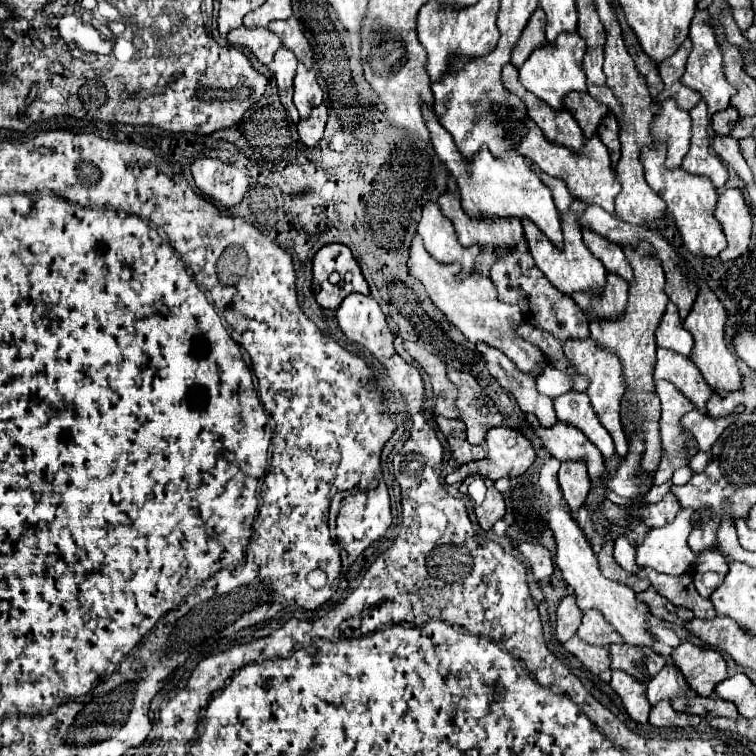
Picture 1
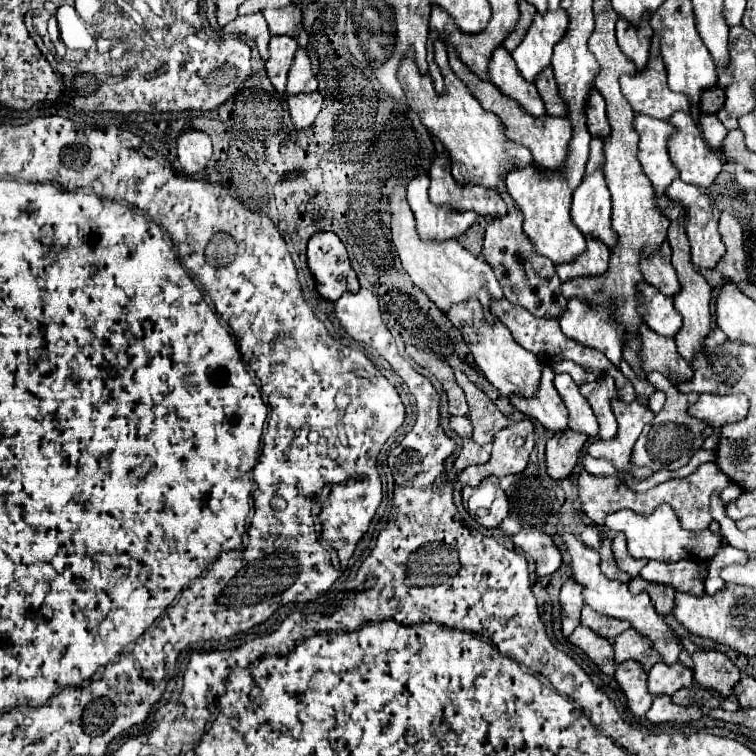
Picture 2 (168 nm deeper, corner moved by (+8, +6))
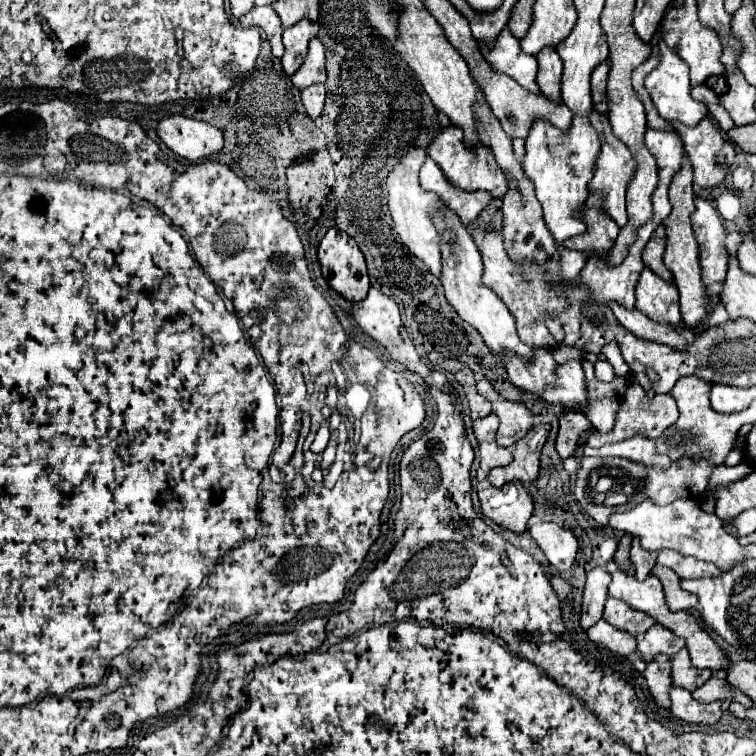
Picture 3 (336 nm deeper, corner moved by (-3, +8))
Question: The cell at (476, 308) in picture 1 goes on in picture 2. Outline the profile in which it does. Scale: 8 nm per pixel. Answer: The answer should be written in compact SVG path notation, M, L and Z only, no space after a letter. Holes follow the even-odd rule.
M397 185L389 197L389 215L391 215L391 237L393 237L393 245L397 247L397 253L401 257L403 269L409 273L411 281L427 293L427 297L441 309L447 311L453 303L461 303L465 299L469 299L471 295L475 295L481 305L485 307L485 315L491 315L489 311L489 303L491 299L501 299L503 291L499 281L493 275L493 269L485 263L485 259L471 255L467 249L461 247L459 241L449 239L445 243L433 243L433 241L423 241L417 235L415 229L415 219L413 219L413 211L407 203L405 197L405 187Z

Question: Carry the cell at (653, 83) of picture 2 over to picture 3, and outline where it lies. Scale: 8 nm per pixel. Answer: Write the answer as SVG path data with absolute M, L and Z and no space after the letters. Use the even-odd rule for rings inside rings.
M658 41L658 55L660 61L658 65L646 75L644 79L644 87L650 93L658 113L662 119L674 123L680 121L684 125L696 125L696 121L700 121L700 117L706 117L708 109L704 103L694 101L690 95L690 81L688 81L688 65L684 65L684 61L680 61L680 57L676 57L676 53L672 53L664 41Z

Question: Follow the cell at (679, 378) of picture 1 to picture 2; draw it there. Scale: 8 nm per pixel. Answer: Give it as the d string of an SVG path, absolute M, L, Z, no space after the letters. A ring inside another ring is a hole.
M645 323L641 325L641 369L647 373L661 371L669 375L673 383L687 381L693 377L693 369L677 353L675 341L657 335Z

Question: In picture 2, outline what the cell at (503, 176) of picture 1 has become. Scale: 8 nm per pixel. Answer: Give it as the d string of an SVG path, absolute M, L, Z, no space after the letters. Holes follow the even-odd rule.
M435 43L433 49L435 49L435 63L441 69L441 75L445 81L445 91L443 91L443 95L437 95L433 81L429 79L429 73L421 75L417 71L413 51L409 51L409 55L405 55L405 59L401 59L401 69L397 69L397 79L407 95L407 101L411 105L411 109L417 111L421 123L433 135L437 135L441 139L441 143L449 149L451 159L453 159L453 177L459 183L473 183L473 185L497 189L499 181L503 181L503 177L515 167L513 161L509 161L507 153L505 153L507 137L503 133L503 125L499 123L497 115L487 113L479 105L479 101L471 95L467 85L461 79L457 79L457 75L451 71L445 43ZM503 163L507 165L505 169L501 169Z

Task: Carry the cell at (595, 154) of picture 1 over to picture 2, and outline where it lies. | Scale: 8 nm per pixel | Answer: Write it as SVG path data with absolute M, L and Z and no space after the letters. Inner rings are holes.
M447 47L447 55L449 55L449 65L451 65L453 73L469 87L469 91L481 103L481 107L489 113L497 113L497 117L501 119L501 125L505 127L505 135L509 135L509 141L515 141L515 143L527 147L533 155L533 161L539 167L545 167L545 169L561 169L563 167L563 163L567 159L567 145L569 145L571 133L573 133L567 117L543 115L541 119L535 119L515 99L509 99L507 95L503 95L491 81L483 81L477 75L473 75L473 71L469 71L465 67L465 63L461 63L461 59L457 57L457 51L453 51L453 47Z

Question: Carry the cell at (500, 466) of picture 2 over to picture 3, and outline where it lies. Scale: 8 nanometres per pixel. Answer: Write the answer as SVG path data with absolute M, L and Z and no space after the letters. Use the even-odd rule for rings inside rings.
M534 425L516 443L512 463L506 467L494 467L486 479L494 487L502 487L504 483L512 483L512 481L534 481L538 477L540 451L546 443L548 431L550 431L548 425Z

